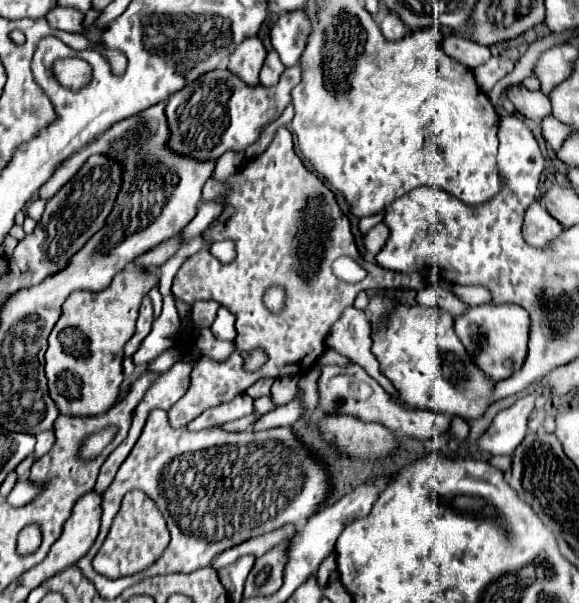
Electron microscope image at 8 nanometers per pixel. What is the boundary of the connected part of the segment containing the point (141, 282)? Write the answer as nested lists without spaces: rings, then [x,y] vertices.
[[[128,264],[122,272],[116,274],[116,278],[100,292],[88,292],[78,290],[66,298],[62,304],[62,314],[48,338],[48,350],[46,350],[46,378],[50,388],[50,398],[56,402],[58,410],[62,414],[72,416],[94,416],[110,410],[118,396],[120,396],[120,384],[124,380],[122,374],[122,350],[124,344],[134,336],[138,308],[142,298],[152,290],[152,286],[158,286],[158,276],[136,270],[134,264]]]

